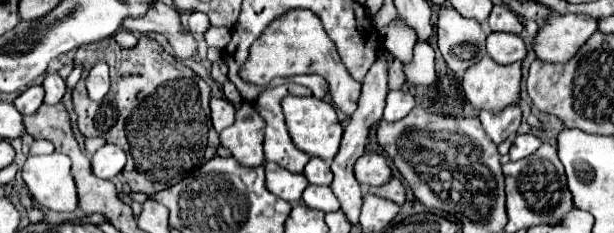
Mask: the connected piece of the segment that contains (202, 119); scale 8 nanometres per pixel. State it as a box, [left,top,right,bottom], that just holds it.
[73,37,219,195]

